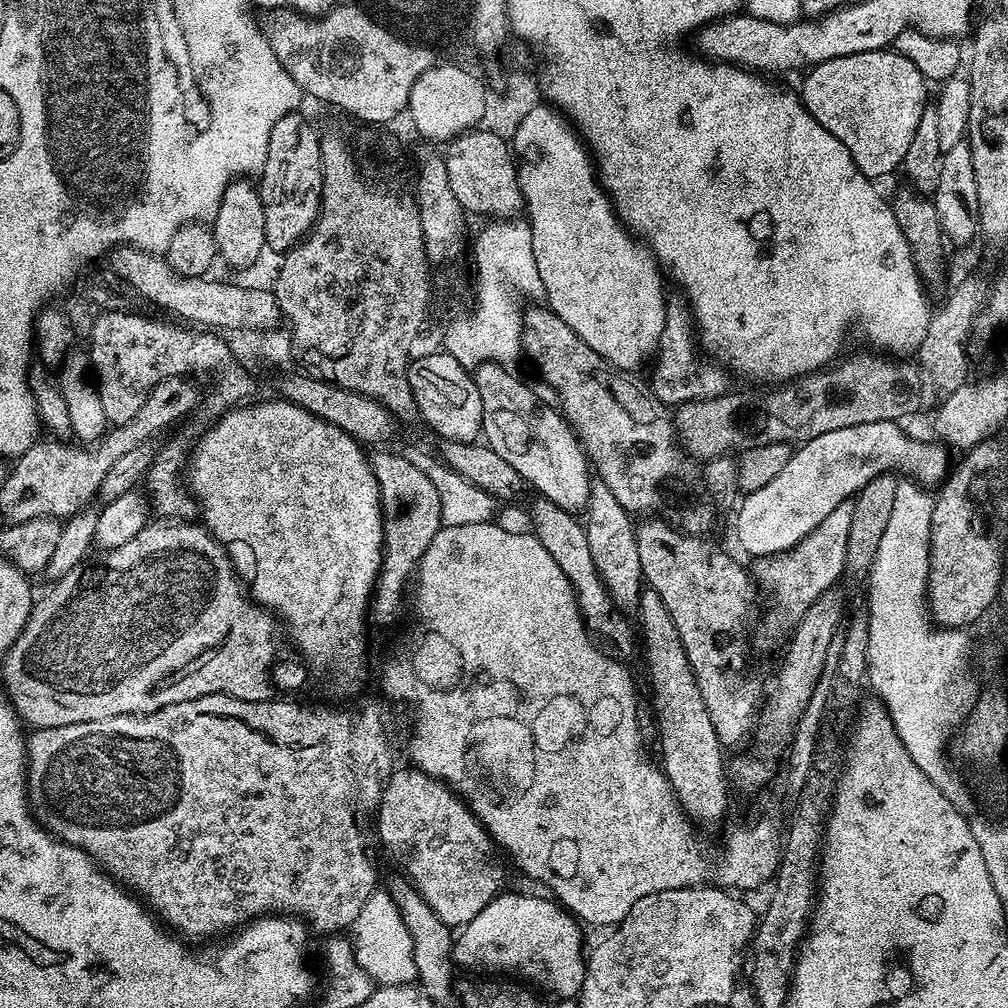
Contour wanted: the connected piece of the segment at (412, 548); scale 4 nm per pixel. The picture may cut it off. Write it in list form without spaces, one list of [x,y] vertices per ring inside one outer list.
[[[373,451],[370,459],[380,491],[380,509],[384,511],[384,560],[380,564],[380,576],[370,605],[370,620],[373,625],[392,624],[403,608],[405,611],[406,593],[416,575],[416,567],[434,534],[438,534],[442,527],[442,510],[433,483],[409,462],[407,455]]]

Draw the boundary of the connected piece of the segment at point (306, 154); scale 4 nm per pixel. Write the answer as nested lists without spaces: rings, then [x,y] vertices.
[[[299,111],[288,112],[282,118],[278,118],[278,122],[274,125],[274,130],[270,130],[270,142],[266,146],[266,166],[258,174],[258,187],[260,189],[260,197],[262,198],[262,214],[266,214],[266,226],[264,227],[264,242],[269,249],[272,248],[277,254],[283,254],[291,250],[296,243],[302,240],[305,234],[312,229],[312,225],[316,223],[320,217],[320,199],[322,198],[322,162],[320,161],[320,137],[317,129],[312,129],[312,124],[306,117],[300,116]]]

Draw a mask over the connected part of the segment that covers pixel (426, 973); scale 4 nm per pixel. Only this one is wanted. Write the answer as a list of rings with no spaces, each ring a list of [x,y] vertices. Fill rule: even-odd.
[[[399,878],[390,885],[390,891],[398,910],[402,914],[402,922],[406,922],[406,930],[410,930],[410,938],[414,942],[414,966],[416,967],[416,980],[419,987],[432,1000],[443,1002],[452,996],[452,941],[453,933],[447,924],[441,922],[430,910],[430,906],[418,895],[407,879]]]

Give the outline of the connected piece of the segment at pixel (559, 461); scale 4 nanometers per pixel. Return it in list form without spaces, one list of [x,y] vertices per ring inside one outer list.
[[[479,364],[478,367],[474,370],[474,379],[476,385],[478,386],[478,394],[482,398],[482,422],[484,427],[482,429],[483,439],[486,441],[488,447],[492,448],[495,454],[498,454],[499,457],[504,458],[506,462],[510,464],[517,471],[517,474],[521,476],[523,483],[527,485],[530,489],[537,488],[539,495],[545,500],[554,502],[554,506],[558,506],[562,510],[571,512],[573,514],[580,514],[585,511],[585,508],[588,505],[588,495],[591,492],[590,486],[590,462],[584,454],[583,448],[580,446],[580,441],[576,439],[575,432],[572,431],[572,427],[568,425],[568,421],[564,419],[563,415],[553,405],[543,404],[541,400],[538,399],[534,393],[532,393],[532,384],[526,382],[523,384],[522,381],[516,377],[517,373],[515,371],[503,368],[497,364]]]

